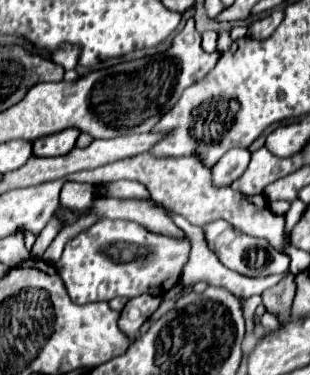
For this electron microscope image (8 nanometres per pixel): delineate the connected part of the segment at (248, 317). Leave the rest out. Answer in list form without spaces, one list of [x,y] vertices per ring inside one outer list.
[[[253,295],[246,300],[242,300],[242,310],[245,319],[246,330],[249,332],[254,331],[253,318],[256,308],[262,303],[261,295]]]

